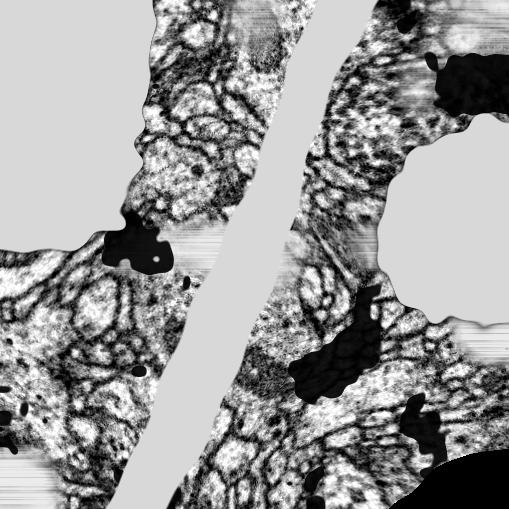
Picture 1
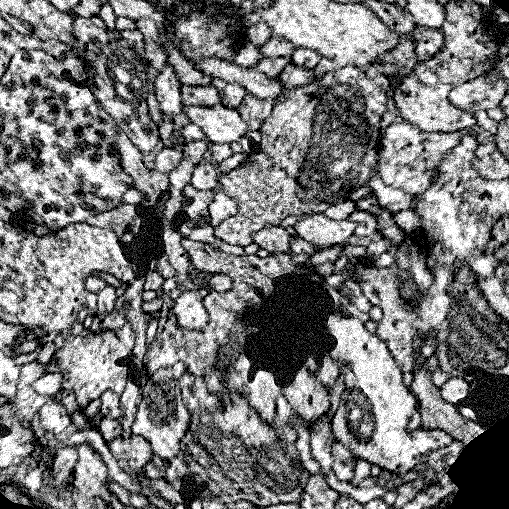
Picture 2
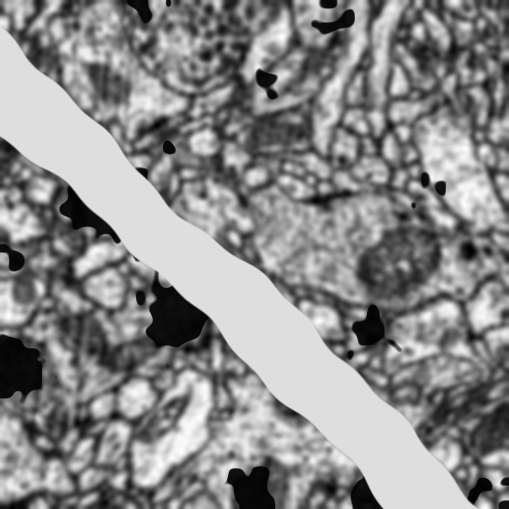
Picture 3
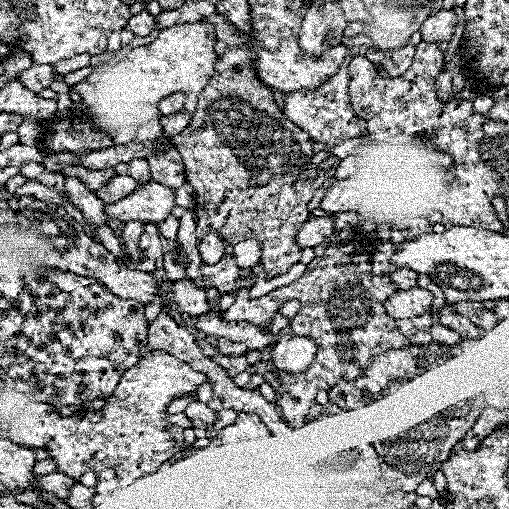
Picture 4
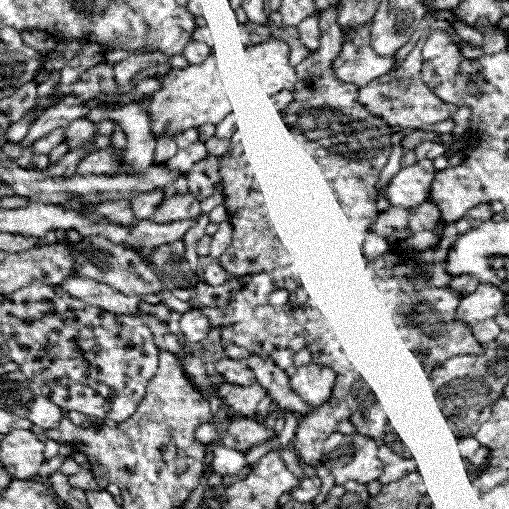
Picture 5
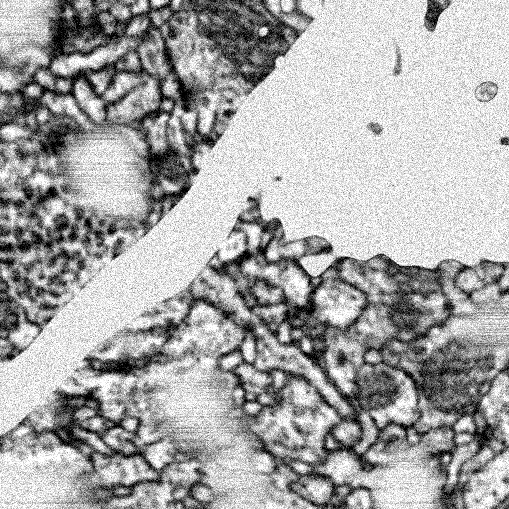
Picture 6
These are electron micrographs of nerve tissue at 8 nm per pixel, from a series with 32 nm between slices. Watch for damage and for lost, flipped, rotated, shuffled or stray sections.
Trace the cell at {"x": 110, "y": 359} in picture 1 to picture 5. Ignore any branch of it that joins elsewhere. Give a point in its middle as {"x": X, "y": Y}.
{"x": 429, "y": 149}

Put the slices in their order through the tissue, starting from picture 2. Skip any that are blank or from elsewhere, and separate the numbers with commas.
2, 4, 6, 5, 3, 1

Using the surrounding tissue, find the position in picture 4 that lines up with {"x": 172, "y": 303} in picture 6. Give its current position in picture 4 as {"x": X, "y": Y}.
{"x": 127, "y": 345}

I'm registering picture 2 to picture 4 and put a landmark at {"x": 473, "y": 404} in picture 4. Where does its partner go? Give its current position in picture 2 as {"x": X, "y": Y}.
{"x": 287, "y": 489}

